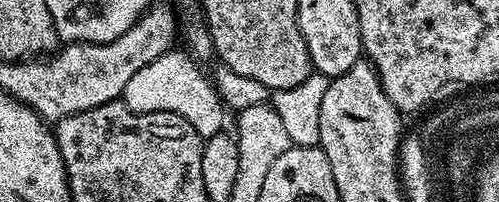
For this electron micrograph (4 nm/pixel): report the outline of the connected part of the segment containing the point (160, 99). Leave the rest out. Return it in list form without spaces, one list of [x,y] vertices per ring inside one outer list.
[[[171,50],[153,60],[152,63],[146,64],[144,70],[136,70],[136,75],[128,81],[128,86],[124,86],[120,99],[133,112],[171,112],[177,116],[183,116],[202,137],[209,138],[223,131],[225,124],[222,123],[225,122],[228,112],[218,96],[211,77],[209,75],[206,77],[201,71],[205,72],[193,56],[182,50]]]

